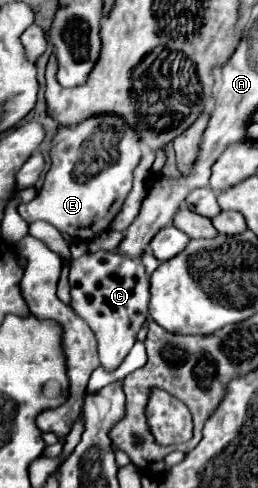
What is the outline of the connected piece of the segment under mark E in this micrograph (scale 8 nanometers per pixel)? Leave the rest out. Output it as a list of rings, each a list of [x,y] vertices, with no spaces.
[[[95,114],[73,126],[59,126],[51,140],[49,156],[51,168],[45,174],[37,198],[21,204],[19,214],[27,224],[45,220],[63,236],[89,242],[109,228],[131,190],[133,168],[141,158],[139,136],[119,114]]]

